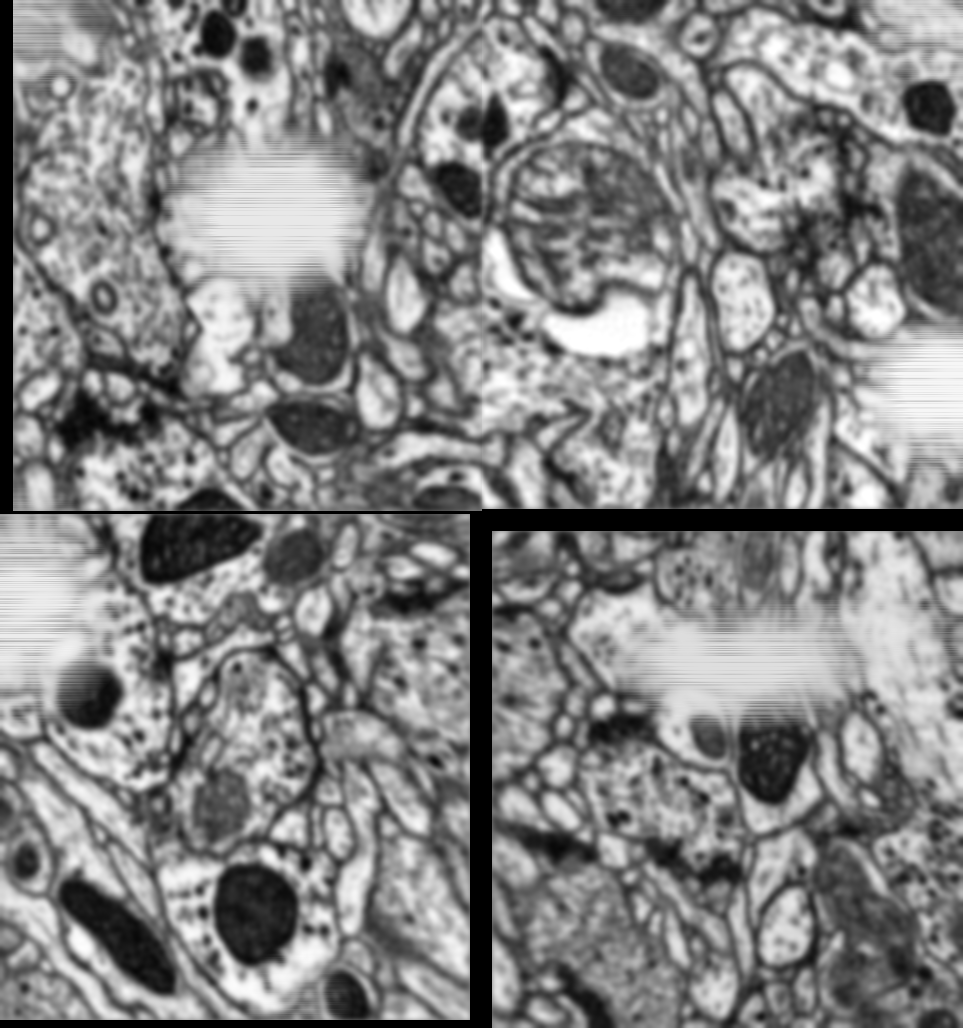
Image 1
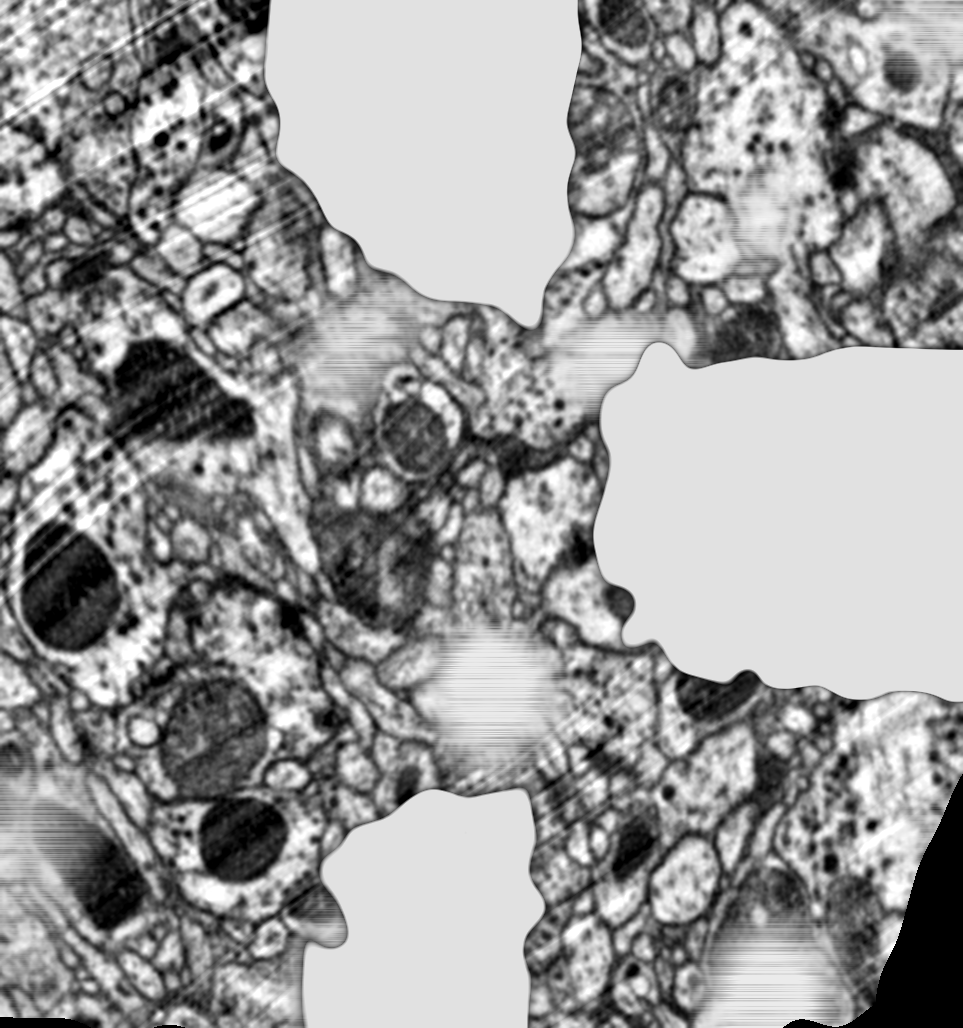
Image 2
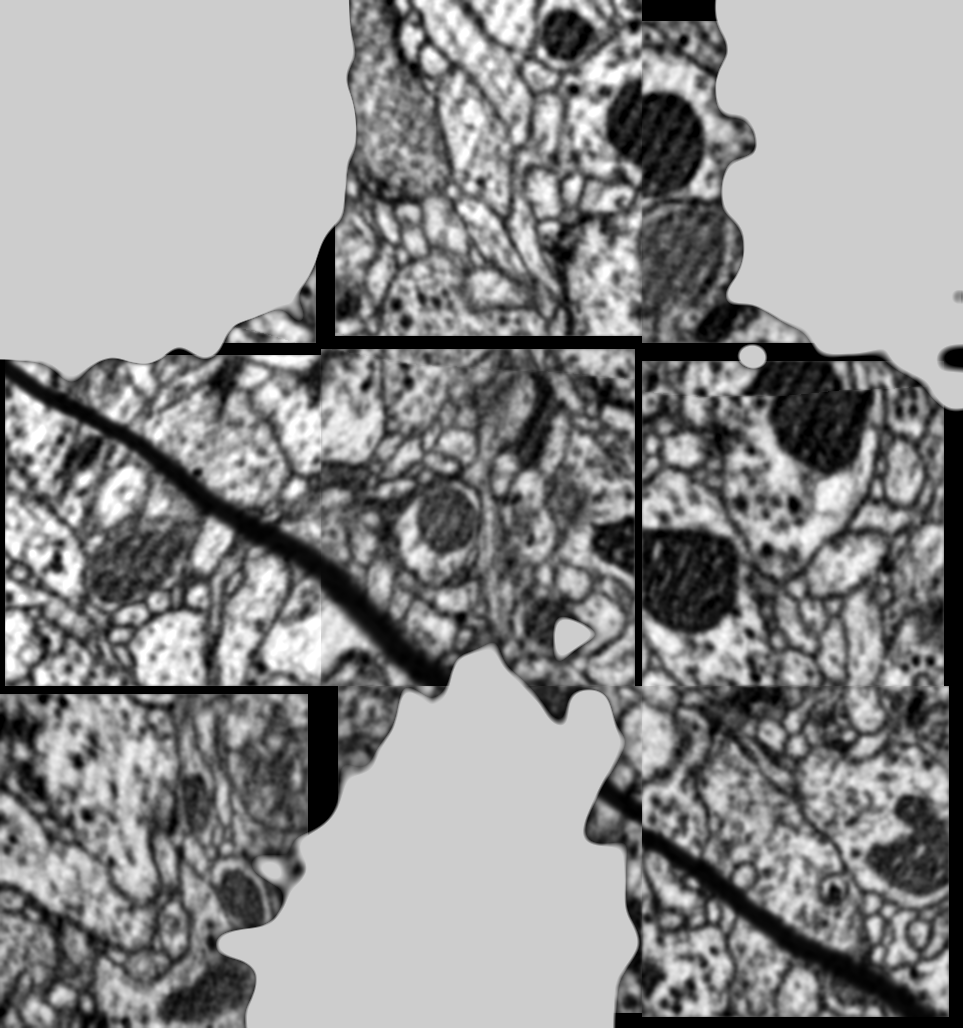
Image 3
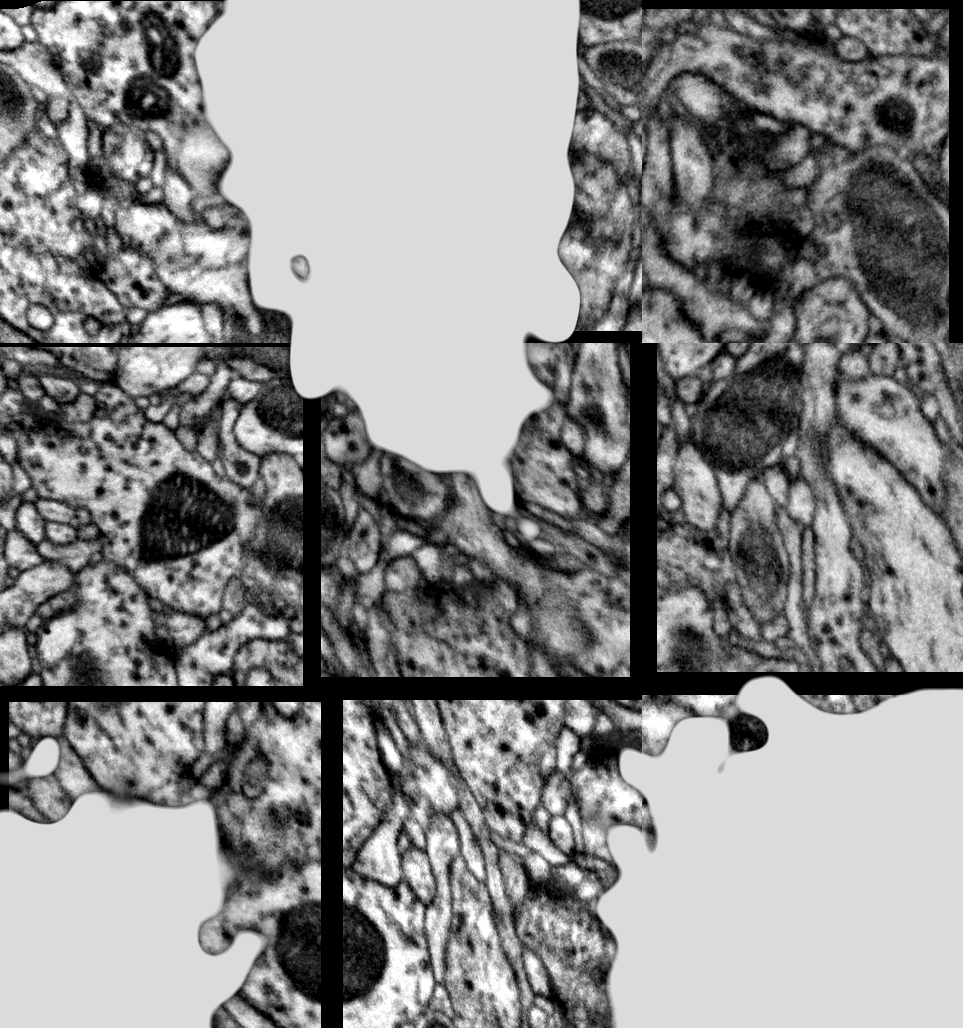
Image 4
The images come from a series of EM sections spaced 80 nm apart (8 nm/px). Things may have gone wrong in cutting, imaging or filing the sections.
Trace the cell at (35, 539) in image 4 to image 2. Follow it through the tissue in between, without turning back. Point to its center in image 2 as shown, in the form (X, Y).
(22, 345)

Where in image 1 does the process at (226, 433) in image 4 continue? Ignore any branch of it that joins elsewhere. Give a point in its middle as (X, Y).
(266, 492)

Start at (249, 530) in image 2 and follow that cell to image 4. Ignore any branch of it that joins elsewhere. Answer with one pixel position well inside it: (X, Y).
(214, 653)

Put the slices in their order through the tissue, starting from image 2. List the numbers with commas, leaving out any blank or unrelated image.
2, 3, 1, 4

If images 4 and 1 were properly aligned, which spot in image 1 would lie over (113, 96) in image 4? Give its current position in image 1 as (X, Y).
(193, 31)

